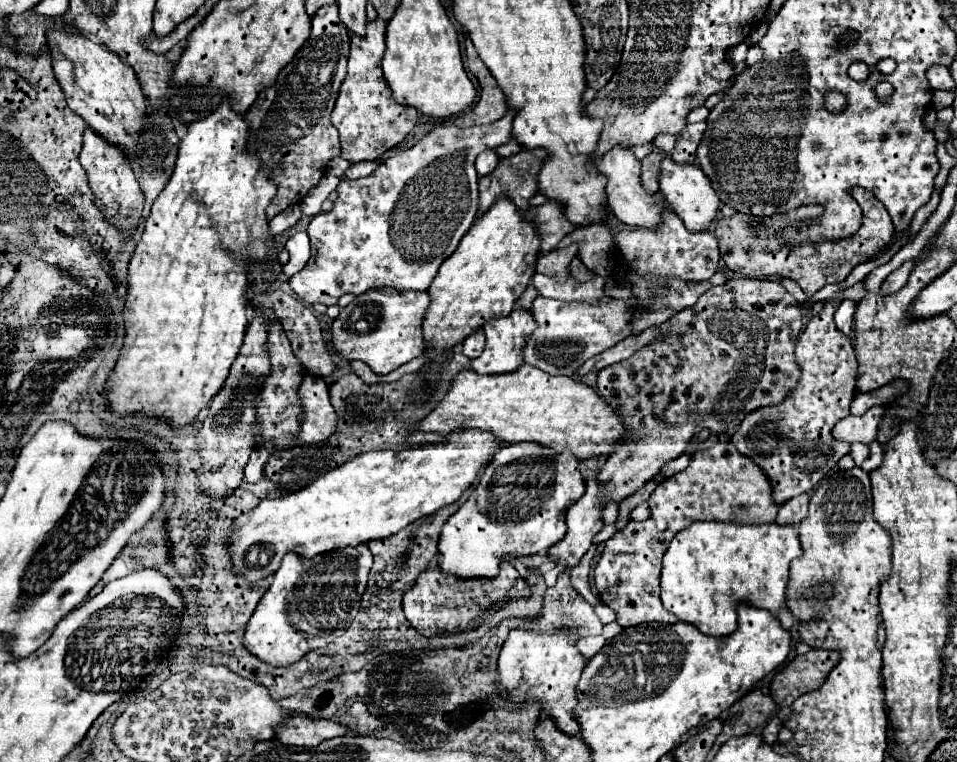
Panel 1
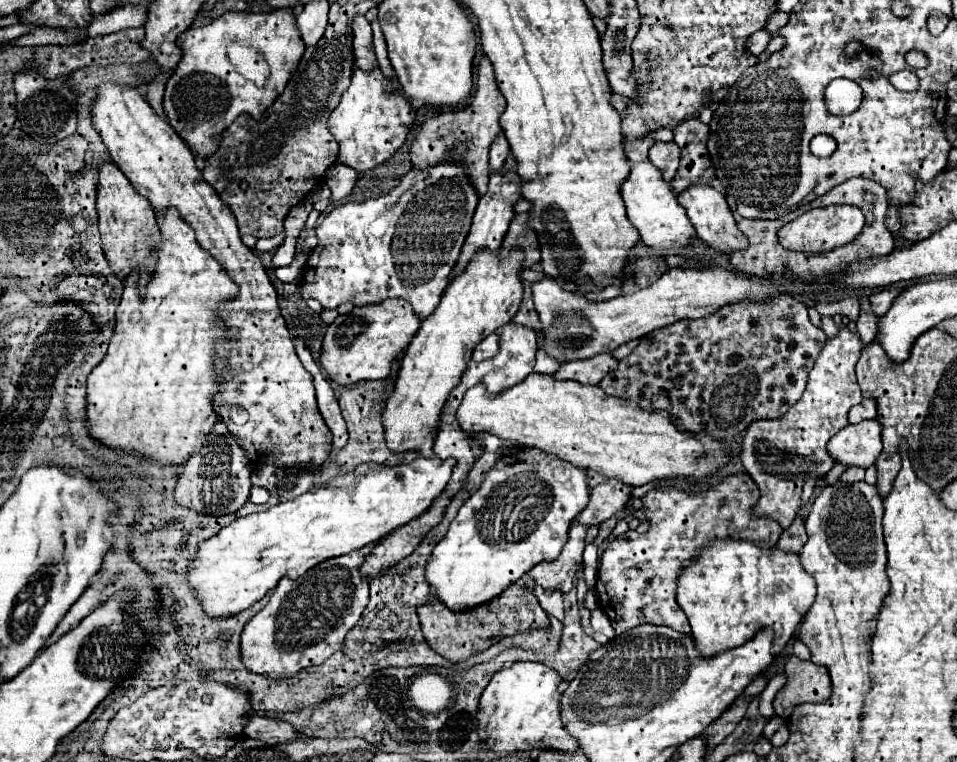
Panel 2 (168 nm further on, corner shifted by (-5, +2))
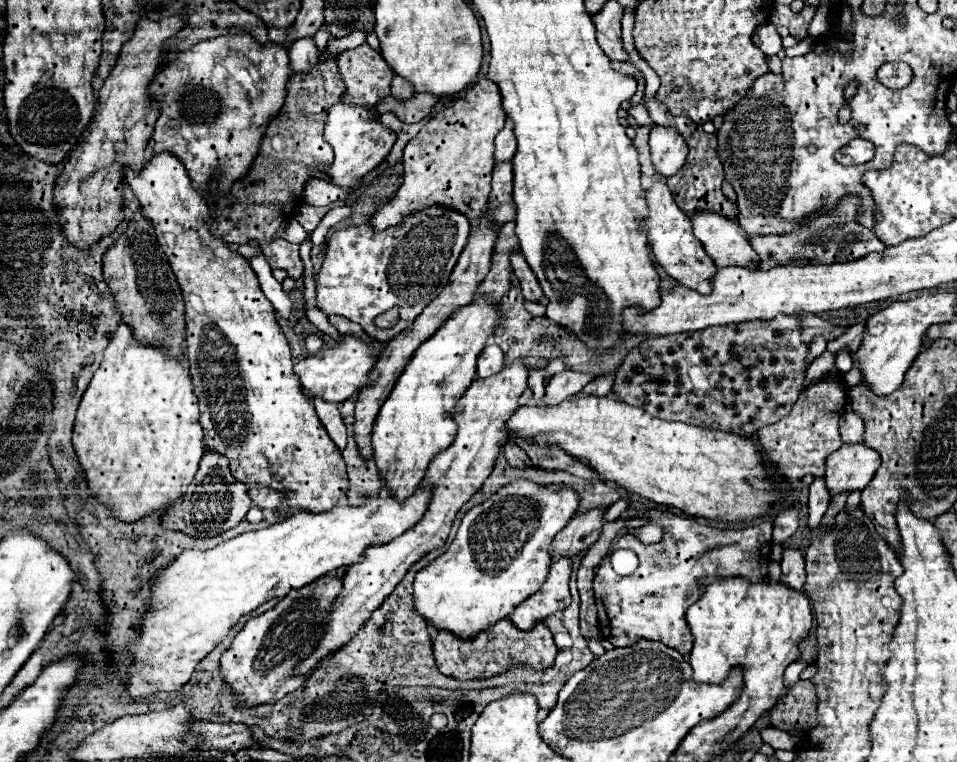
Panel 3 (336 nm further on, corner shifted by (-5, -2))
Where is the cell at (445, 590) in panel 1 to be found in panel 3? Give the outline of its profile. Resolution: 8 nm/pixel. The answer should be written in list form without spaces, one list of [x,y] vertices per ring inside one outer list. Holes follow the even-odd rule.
[[[510,618],[498,620],[494,626],[482,630],[480,634],[468,640],[460,640],[456,634],[448,630],[438,630],[436,636],[432,638],[432,650],[434,650],[434,658],[440,672],[458,680],[494,676],[516,664],[528,664],[534,668],[550,668],[558,654],[558,648],[552,640],[552,632],[546,624],[536,622],[530,632],[524,632],[514,628]]]

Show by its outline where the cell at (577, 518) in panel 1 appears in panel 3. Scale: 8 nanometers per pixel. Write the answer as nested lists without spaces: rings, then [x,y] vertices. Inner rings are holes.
[[[560,558],[550,566],[550,576],[546,578],[544,586],[528,596],[516,610],[510,614],[510,620],[520,630],[530,630],[532,624],[544,620],[546,616],[554,614],[556,610],[564,610],[570,604],[570,574],[572,574],[572,560]]]

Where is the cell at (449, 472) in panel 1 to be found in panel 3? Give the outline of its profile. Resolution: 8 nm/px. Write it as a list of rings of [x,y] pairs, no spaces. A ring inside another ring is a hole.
[[[420,484],[420,486],[414,490],[414,494],[408,496],[406,500],[402,500],[402,502],[400,502],[398,498],[394,498],[392,494],[388,494],[386,498],[382,498],[382,496],[362,496],[358,506],[350,506],[350,504],[342,506],[342,504],[336,504],[336,506],[334,506],[332,510],[328,510],[328,512],[296,512],[296,514],[290,514],[290,516],[286,516],[286,518],[276,520],[276,522],[270,524],[268,528],[244,532],[244,534],[240,534],[240,536],[236,536],[236,538],[232,538],[232,540],[226,540],[226,542],[218,544],[216,548],[210,548],[210,550],[184,550],[184,552],[174,560],[174,564],[170,564],[168,568],[164,568],[162,572],[158,572],[158,576],[154,576],[150,610],[146,612],[144,622],[142,622],[142,626],[140,626],[140,638],[130,646],[130,650],[134,652],[134,666],[130,668],[130,696],[136,700],[136,698],[146,698],[146,696],[156,694],[156,692],[180,690],[180,688],[190,680],[190,674],[194,672],[196,664],[198,664],[204,656],[208,656],[220,640],[224,640],[224,638],[228,636],[230,628],[240,620],[240,616],[244,616],[244,614],[256,610],[260,604],[264,604],[264,602],[268,602],[268,600],[272,600],[272,598],[284,598],[284,596],[290,592],[290,588],[302,588],[304,584],[308,584],[310,580],[316,580],[318,576],[330,574],[330,572],[334,572],[334,570],[340,568],[340,566],[350,566],[350,564],[354,564],[354,560],[358,560],[358,556],[362,556],[362,552],[366,550],[366,546],[370,546],[370,544],[384,544],[384,542],[390,542],[392,538],[404,534],[408,528],[416,526],[418,520],[422,520],[424,512],[428,510],[430,500],[432,500],[432,488]]]

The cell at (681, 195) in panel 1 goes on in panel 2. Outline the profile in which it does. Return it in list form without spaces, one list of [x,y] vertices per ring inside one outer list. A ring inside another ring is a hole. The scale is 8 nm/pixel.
[[[698,184],[698,186],[692,186],[692,188],[684,190],[678,196],[678,202],[686,208],[686,214],[688,214],[690,222],[694,224],[698,238],[706,246],[710,246],[710,248],[714,248],[716,252],[722,252],[722,254],[730,254],[730,252],[746,248],[746,236],[742,236],[742,232],[738,230],[736,220],[734,220],[730,208],[728,208],[724,196],[718,190],[714,190],[710,186],[704,186],[704,184]]]

